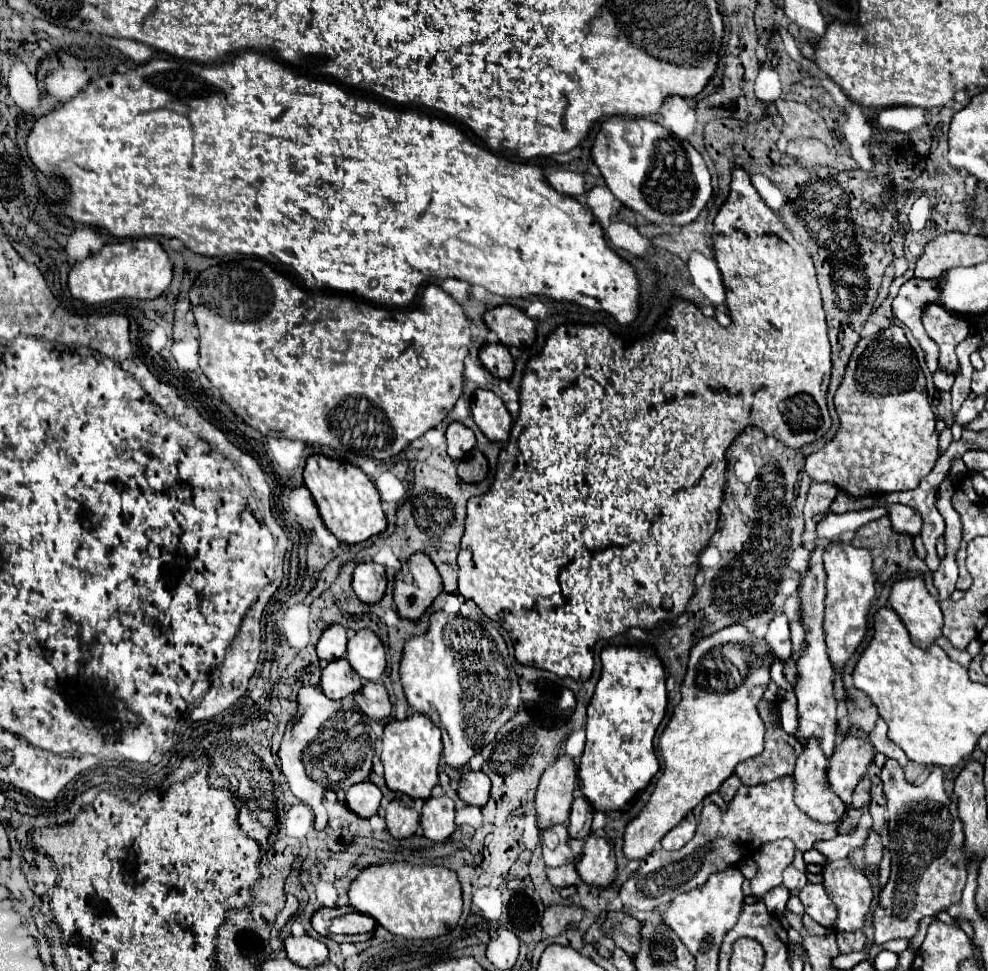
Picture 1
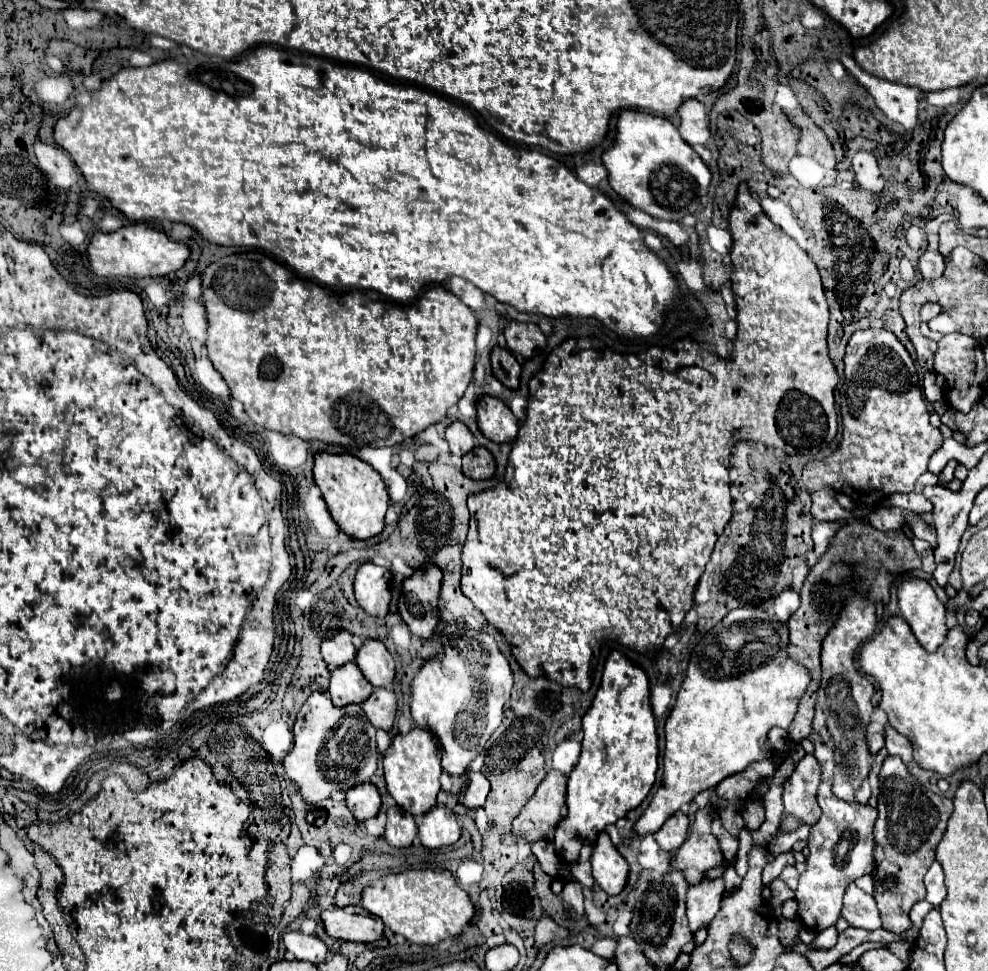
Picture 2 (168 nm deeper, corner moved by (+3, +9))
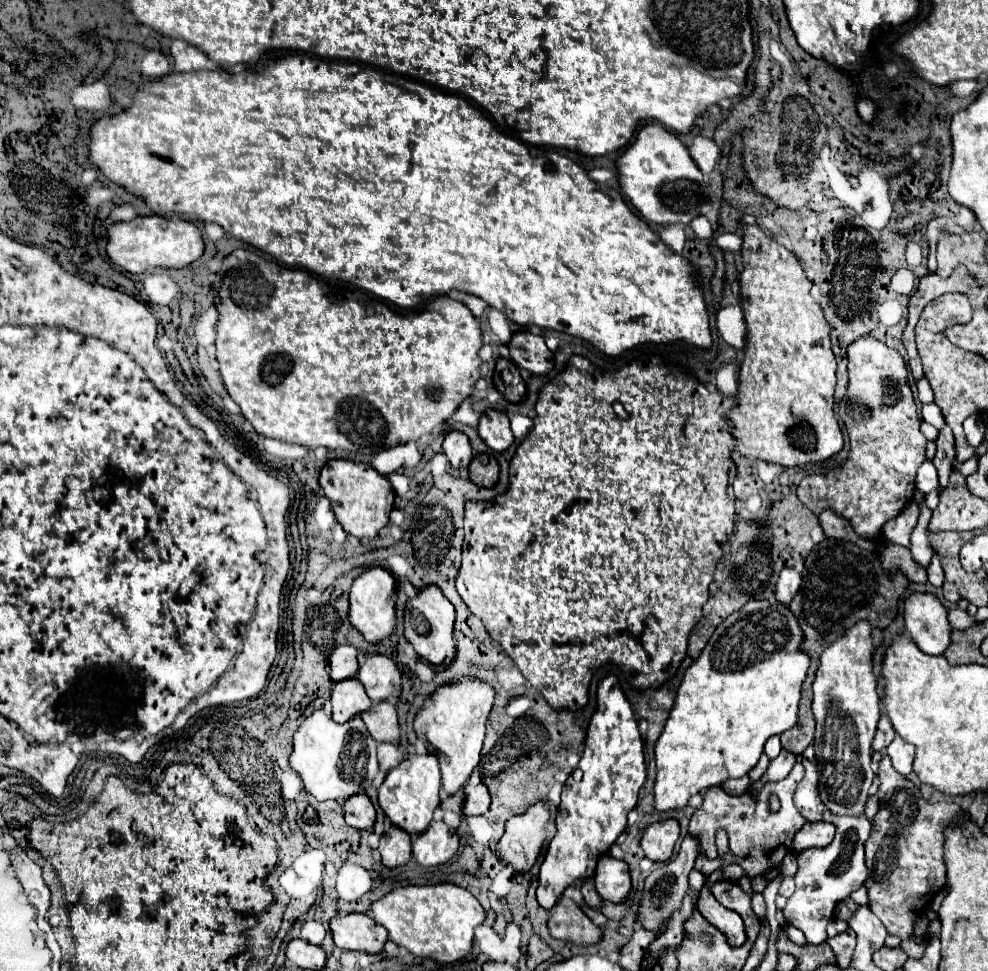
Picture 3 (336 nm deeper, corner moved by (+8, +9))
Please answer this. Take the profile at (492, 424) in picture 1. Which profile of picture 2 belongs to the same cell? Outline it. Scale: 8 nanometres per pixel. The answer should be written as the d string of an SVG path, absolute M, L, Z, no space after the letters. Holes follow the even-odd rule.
M484 396L478 400L478 428L480 432L496 442L512 442L518 434L518 418L510 412L510 408L492 396Z

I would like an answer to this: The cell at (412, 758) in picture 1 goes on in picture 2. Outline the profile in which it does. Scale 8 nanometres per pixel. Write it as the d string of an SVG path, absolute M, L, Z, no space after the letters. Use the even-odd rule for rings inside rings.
M414 728L410 734L400 734L392 740L392 746L384 756L384 778L390 796L404 812L422 816L436 806L436 796L440 792L440 774L440 744L430 732L426 732L424 728Z

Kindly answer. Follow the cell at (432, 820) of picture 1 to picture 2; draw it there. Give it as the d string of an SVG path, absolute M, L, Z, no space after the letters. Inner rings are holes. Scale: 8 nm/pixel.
M446 806L432 808L418 826L418 838L428 850L452 846L460 838L460 826L454 812Z

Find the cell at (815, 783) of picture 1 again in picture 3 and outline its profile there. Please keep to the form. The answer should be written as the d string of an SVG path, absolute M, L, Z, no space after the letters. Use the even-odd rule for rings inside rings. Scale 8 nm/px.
M797 762L785 780L771 784L771 788L763 788L755 802L749 792L745 792L743 796L729 796L721 788L709 788L703 796L703 806L691 816L689 834L693 834L701 842L705 856L709 856L713 860L713 858L717 858L715 832L717 832L717 828L725 828L729 834L729 848L735 854L735 862L743 866L743 870L749 878L777 868L781 864L781 860L785 858L785 854L791 852L791 842L793 842L795 834L807 822L793 804L793 794L795 794L797 782L803 778L803 774L805 774L805 768L801 762ZM771 794L777 794L777 798L781 802L781 808L777 812L773 812L769 808Z

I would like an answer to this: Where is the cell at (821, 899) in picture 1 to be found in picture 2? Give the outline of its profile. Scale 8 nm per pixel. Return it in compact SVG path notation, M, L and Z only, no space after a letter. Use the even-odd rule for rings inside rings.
M820 736L816 738L816 750L814 756L820 764L822 778L816 794L816 802L822 808L820 820L812 826L810 838L808 838L808 858L806 858L806 870L800 874L800 884L796 890L796 902L798 902L798 918L802 918L802 924L814 932L822 932L824 928L836 924L840 910L842 910L842 898L848 888L848 884L864 874L872 874L874 870L874 822L876 822L876 808L864 806L864 804L846 804L838 800L830 792L832 774L836 770L834 764L834 752L820 744Z

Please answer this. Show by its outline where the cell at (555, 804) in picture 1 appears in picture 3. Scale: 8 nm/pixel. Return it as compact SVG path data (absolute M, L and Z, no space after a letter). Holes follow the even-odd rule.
M547 802L533 804L527 812L513 816L505 824L505 834L497 844L497 854L517 872L527 872L543 846L545 822L551 818Z

